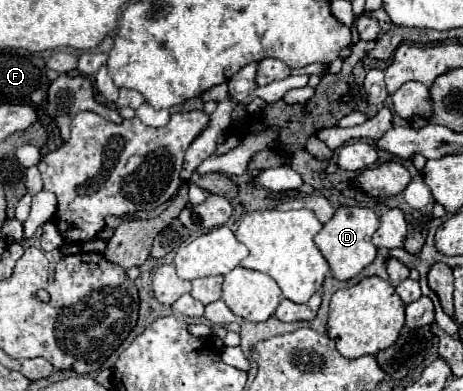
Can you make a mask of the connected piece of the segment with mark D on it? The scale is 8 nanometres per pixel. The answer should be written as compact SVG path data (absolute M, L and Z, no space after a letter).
M340 207L322 231L314 237L320 253L326 257L332 275L338 281L348 281L356 277L364 267L368 267L376 259L376 247L372 243L372 235L378 229L378 217L368 207Z

